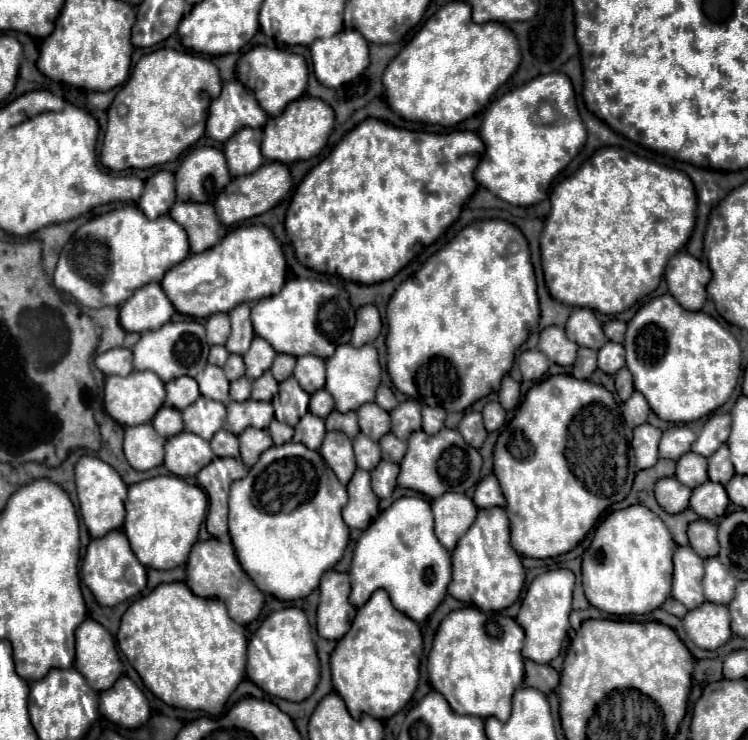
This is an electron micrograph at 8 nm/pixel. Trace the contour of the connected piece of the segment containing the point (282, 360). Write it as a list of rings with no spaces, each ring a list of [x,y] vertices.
[[[278,354],[270,372],[272,376],[276,378],[276,382],[284,382],[286,378],[292,376],[292,370],[294,370],[294,364],[296,364],[296,358],[290,356],[290,354]]]

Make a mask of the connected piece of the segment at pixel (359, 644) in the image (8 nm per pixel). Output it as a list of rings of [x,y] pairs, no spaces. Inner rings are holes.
[[[376,590],[370,600],[358,608],[352,630],[338,640],[332,656],[330,670],[334,690],[346,702],[354,720],[368,714],[378,720],[392,718],[414,696],[418,686],[418,666],[422,656],[422,634],[416,622],[400,614],[384,590]]]

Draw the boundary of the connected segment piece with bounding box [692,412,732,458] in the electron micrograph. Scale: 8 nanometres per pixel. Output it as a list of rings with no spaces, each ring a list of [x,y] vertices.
[[[728,412],[712,414],[704,424],[698,440],[692,444],[692,452],[702,454],[706,458],[712,456],[728,440],[730,426],[732,426],[732,416]]]

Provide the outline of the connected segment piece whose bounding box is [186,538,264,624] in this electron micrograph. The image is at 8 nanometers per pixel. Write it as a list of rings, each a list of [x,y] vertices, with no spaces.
[[[218,538],[196,542],[196,546],[192,546],[192,552],[186,564],[186,584],[196,596],[222,600],[228,606],[230,618],[238,624],[250,624],[252,620],[256,620],[264,606],[264,594],[256,590],[254,582],[248,578],[248,574],[244,574],[240,562],[236,560],[232,544],[222,542]]]

